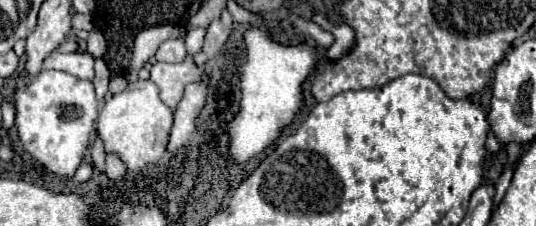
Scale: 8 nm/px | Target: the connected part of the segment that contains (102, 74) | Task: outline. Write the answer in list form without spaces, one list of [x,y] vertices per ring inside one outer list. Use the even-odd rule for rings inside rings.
[[[95,59],[95,79],[93,79],[93,85],[95,85],[95,91],[97,91],[97,99],[103,101],[105,95],[107,95],[107,85],[109,85],[109,67],[105,65],[103,59]]]

